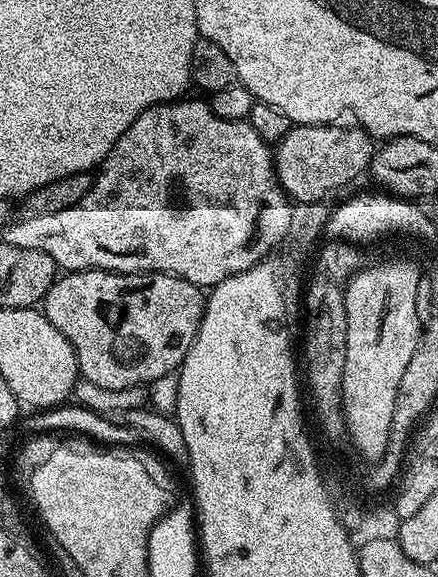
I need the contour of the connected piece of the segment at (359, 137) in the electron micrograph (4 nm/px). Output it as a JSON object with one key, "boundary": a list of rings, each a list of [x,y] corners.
{"boundary":[[[300,124],[274,145],[273,167],[280,186],[295,204],[318,204],[326,201],[330,192],[345,187],[362,172],[364,175],[371,167],[372,155],[372,137],[358,126],[342,132],[339,126]]]}

